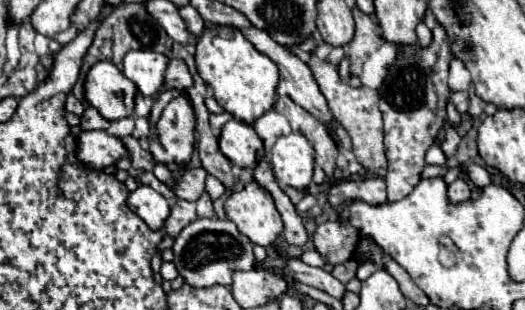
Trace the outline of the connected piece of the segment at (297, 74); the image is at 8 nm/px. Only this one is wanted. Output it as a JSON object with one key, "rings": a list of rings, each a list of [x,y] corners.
{"rings":[[[250,26],[250,28],[246,28],[246,30],[244,30],[244,38],[246,38],[246,40],[250,40],[258,52],[266,54],[266,56],[268,56],[268,58],[278,66],[278,72],[280,72],[278,94],[280,94],[280,96],[288,96],[288,98],[292,98],[292,100],[294,100],[296,104],[300,104],[304,110],[308,110],[310,114],[314,114],[314,116],[316,116],[316,118],[318,118],[326,128],[330,128],[332,112],[330,112],[330,108],[328,108],[328,104],[326,104],[326,98],[322,96],[322,92],[320,92],[320,88],[318,88],[318,84],[316,84],[316,80],[314,80],[312,70],[308,68],[308,64],[306,64],[306,62],[302,62],[296,54],[292,54],[292,52],[284,50],[284,46],[280,46],[278,42],[274,42],[274,40],[272,40],[264,30],[258,30],[258,28]]]}

